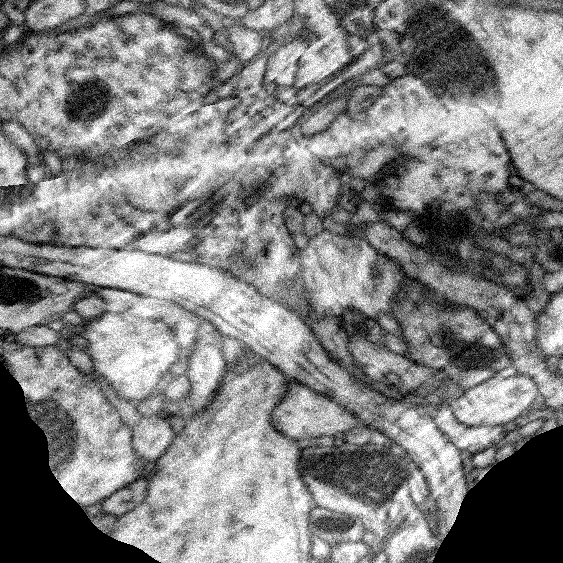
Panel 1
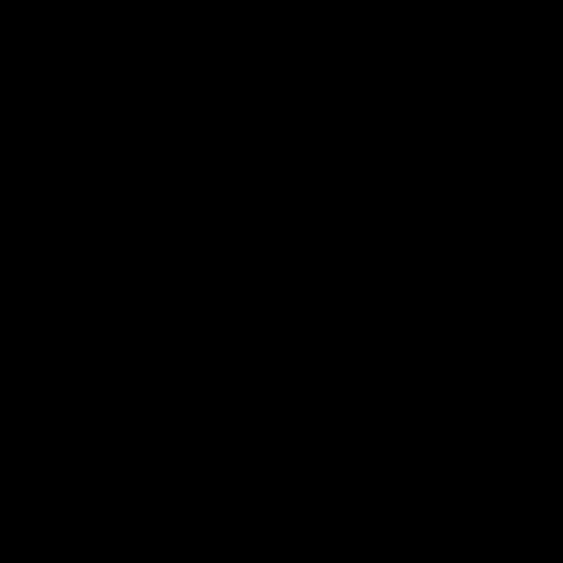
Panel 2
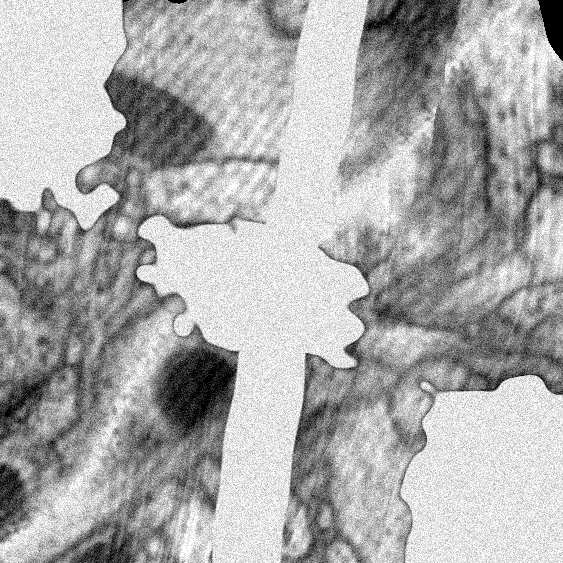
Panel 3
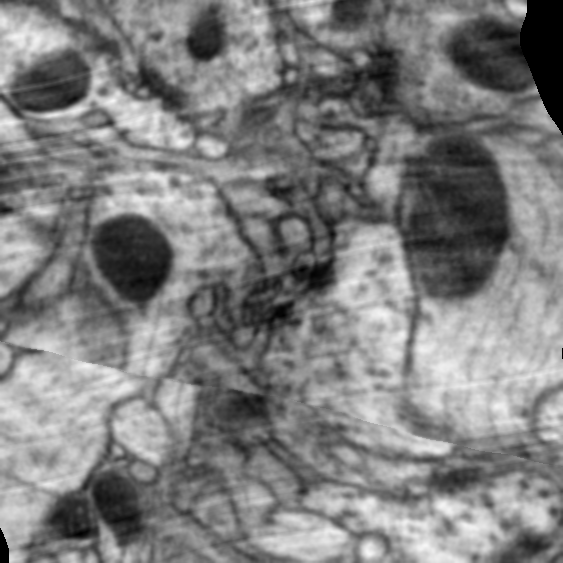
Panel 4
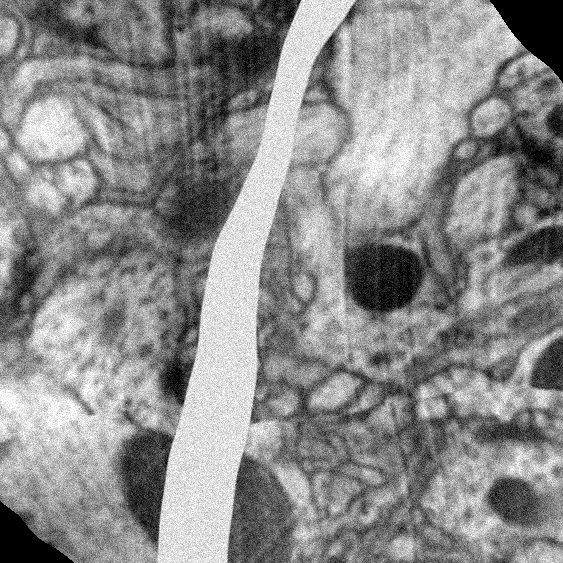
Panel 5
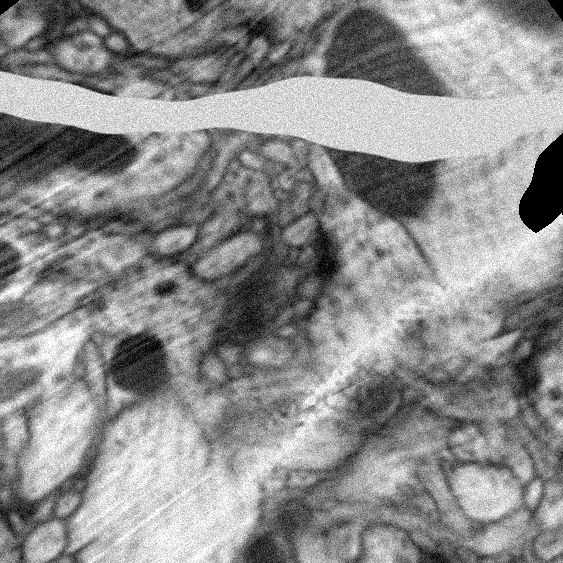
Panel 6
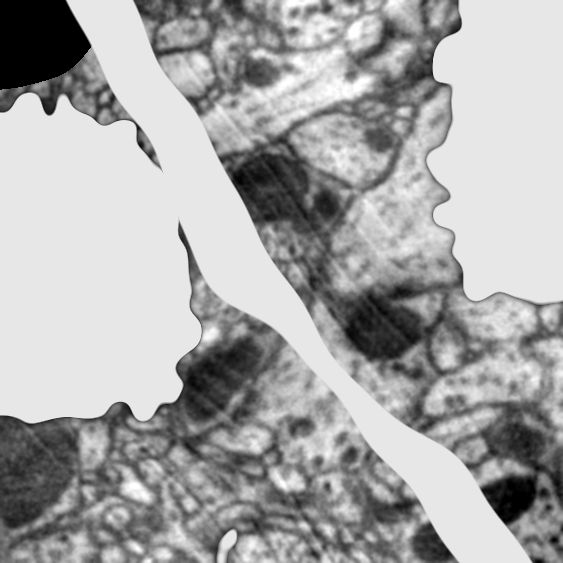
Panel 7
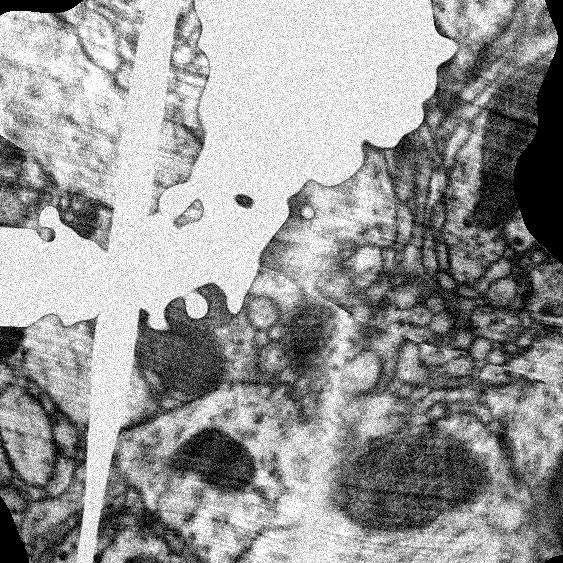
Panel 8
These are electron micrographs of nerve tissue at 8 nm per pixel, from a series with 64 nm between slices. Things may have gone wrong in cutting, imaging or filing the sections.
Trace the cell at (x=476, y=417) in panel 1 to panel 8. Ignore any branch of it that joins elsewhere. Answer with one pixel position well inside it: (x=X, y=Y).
(x=22, y=426)

